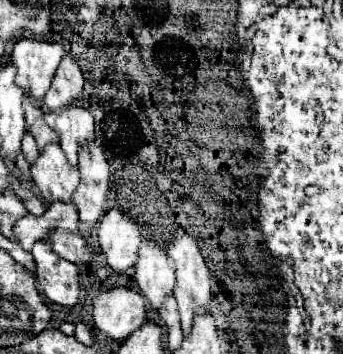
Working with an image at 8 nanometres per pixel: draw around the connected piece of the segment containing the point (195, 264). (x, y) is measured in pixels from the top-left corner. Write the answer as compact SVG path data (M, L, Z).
M189 235L173 241L167 249L169 257L175 261L175 299L179 303L183 333L189 335L195 307L211 307L213 295L209 285L209 267Z

